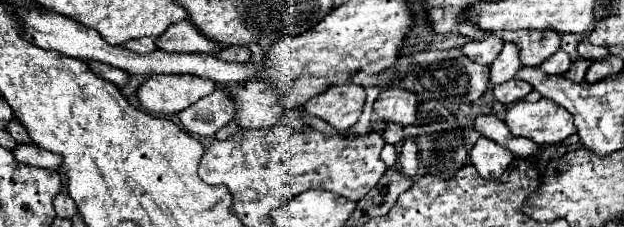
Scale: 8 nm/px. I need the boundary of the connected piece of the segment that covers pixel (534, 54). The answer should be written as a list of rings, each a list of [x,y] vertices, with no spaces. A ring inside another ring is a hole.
[[[502,31],[501,35],[505,41],[517,45],[523,67],[539,67],[561,45],[555,31]]]

